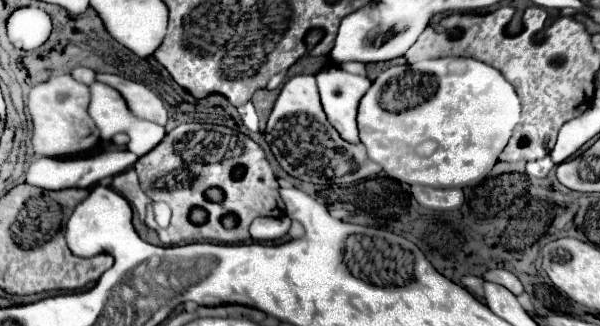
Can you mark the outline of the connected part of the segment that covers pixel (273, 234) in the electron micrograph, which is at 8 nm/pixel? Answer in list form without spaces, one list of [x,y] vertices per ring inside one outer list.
[[[258,217],[250,225],[250,235],[256,241],[276,241],[282,239],[290,229],[290,219],[284,217]]]

